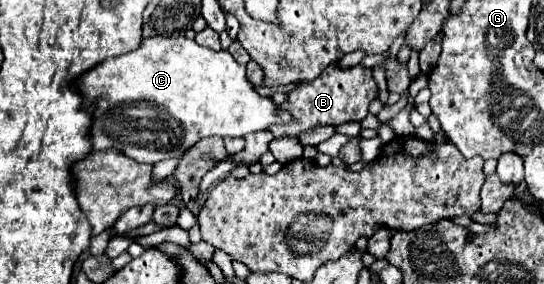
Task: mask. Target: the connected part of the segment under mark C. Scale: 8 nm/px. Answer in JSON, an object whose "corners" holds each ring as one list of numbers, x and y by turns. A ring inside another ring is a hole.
{"corners":[[153,36,153,38,143,38,137,50,131,50,127,54,121,54,117,58,107,58,105,62,97,64,97,68,87,70,85,74,81,74,81,78,77,82,73,82,73,90,81,92,81,96,85,98,85,108,89,108,91,104,97,104,93,110,93,126,89,132,89,140,93,142,95,150,121,150,121,154,125,154,127,158,133,158,137,162,145,162,145,164,157,164,159,160,165,158,179,158,185,150,189,150,193,144,197,144,201,138,205,136,229,136,229,138,239,138,251,132,259,132,259,130,267,130,273,124,283,124,291,120,289,112,277,112,277,104,271,98,261,98,255,88,249,84,247,74,245,74,245,66,237,64,235,58,227,52,227,50,209,50,199,46,195,40,187,40,185,36,173,38,173,36]]}

